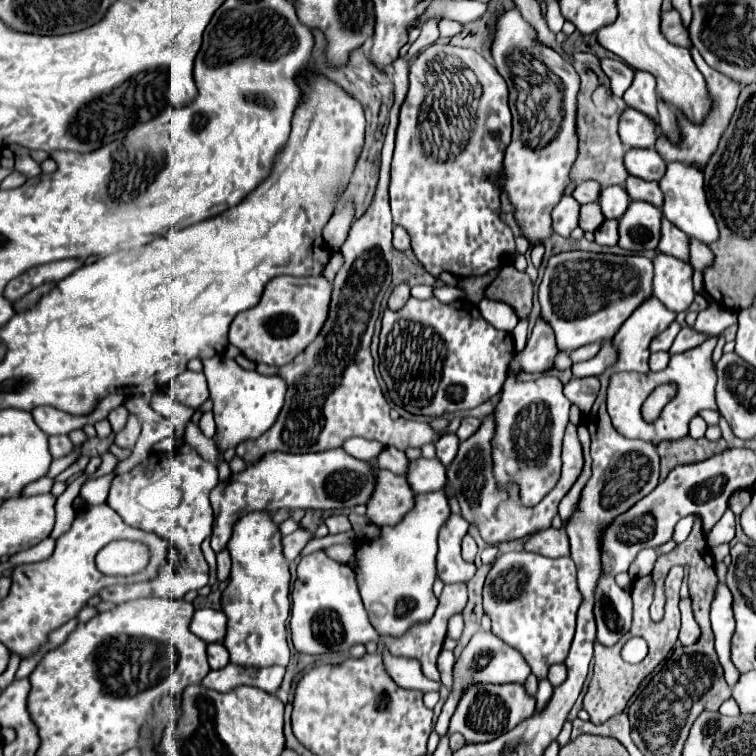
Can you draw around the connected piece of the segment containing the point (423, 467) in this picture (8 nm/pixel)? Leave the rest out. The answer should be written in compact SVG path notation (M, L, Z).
M427 458L411 460L405 478L407 478L407 482L415 494L441 490L447 482L445 466L439 464L437 458L433 458L433 460L427 460Z

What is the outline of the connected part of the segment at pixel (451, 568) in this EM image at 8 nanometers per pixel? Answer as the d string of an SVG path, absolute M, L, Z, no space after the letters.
M451 514L439 530L437 576L445 584L469 582L475 576L475 564L461 558L461 540L467 534L467 528L469 524L459 514Z

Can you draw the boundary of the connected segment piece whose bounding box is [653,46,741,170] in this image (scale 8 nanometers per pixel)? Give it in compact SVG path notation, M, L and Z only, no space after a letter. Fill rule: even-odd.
M691 46L689 52L691 52L691 56L693 56L697 68L699 68L701 74L705 76L707 92L709 92L709 98L711 98L711 110L709 110L709 114L703 118L701 124L695 124L695 122L687 120L687 118L683 116L683 112L675 110L675 114L677 114L677 126L679 126L679 142L671 142L671 140L661 132L659 138L657 138L657 142L655 142L655 146L653 146L653 150L655 150L665 162L677 160L677 162L683 162L683 164L689 164L689 166L697 166L697 168L701 170L701 168L705 168L705 164L709 162L709 158L713 156L713 152L717 150L719 138L723 136L723 132L727 130L727 126L729 126L729 122L731 122L731 116L733 116L733 112L735 112L735 104L737 104L737 96L739 96L739 92L741 92L741 84L735 82L735 80L731 80L731 78L727 78L727 76L723 76L721 72L713 70L713 68L701 58L701 54L697 52L695 46Z

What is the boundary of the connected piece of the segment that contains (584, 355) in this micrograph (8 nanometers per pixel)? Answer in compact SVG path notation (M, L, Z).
M587 344L587 348L577 348L577 350L571 352L569 356L571 356L573 362L583 362L583 360L593 358L599 350L601 350L601 344Z

